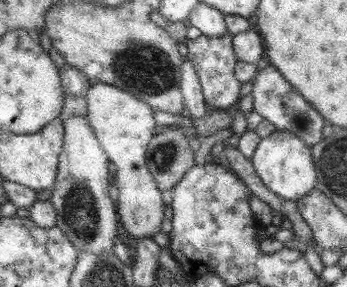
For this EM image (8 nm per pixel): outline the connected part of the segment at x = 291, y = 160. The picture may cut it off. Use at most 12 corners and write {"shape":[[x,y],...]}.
{"shape":[[276,130],[251,159],[262,183],[295,202],[316,188],[311,147]]}

